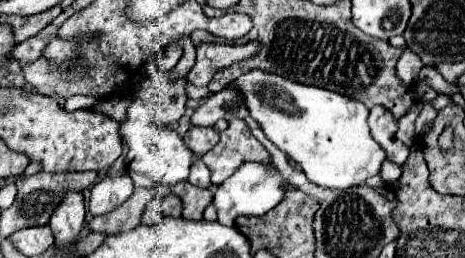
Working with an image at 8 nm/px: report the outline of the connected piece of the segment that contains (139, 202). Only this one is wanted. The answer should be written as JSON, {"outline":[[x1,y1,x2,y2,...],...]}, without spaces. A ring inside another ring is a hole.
{"outline":[[159,187,159,189,135,189,135,193,125,201,117,211,111,211,109,215,99,215,89,221,89,231,93,233,107,233,117,235,129,229,135,229,141,223,141,215,145,205,157,195,157,193,171,193,171,187]]}

